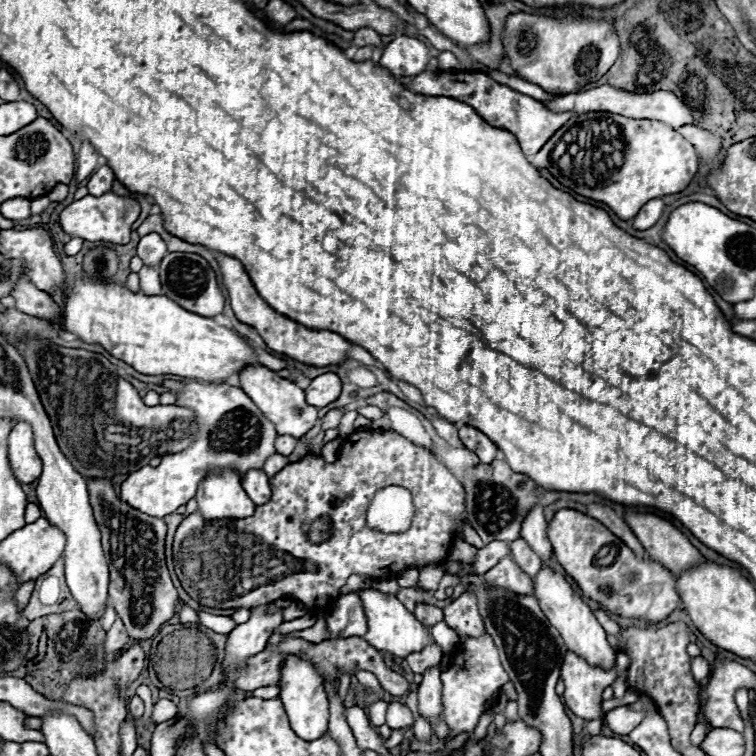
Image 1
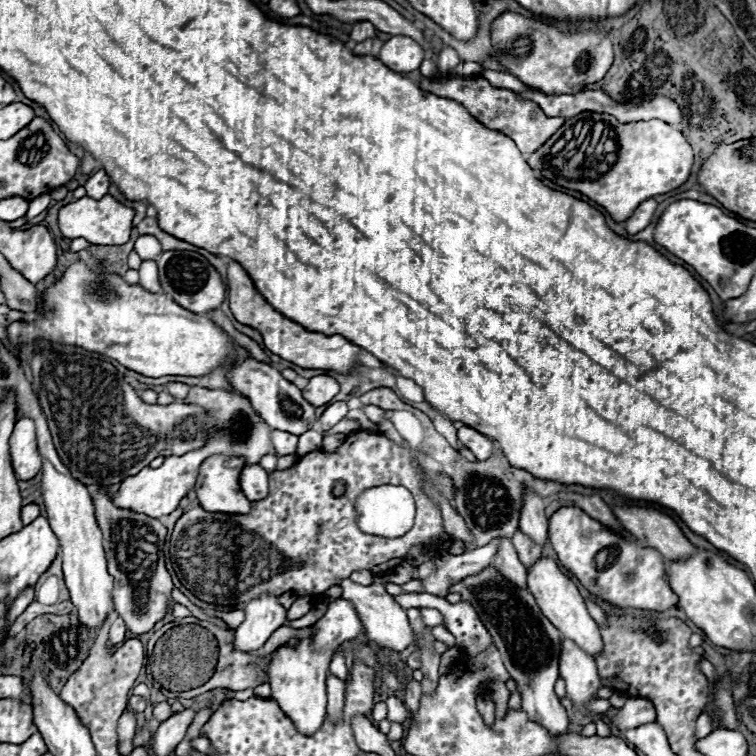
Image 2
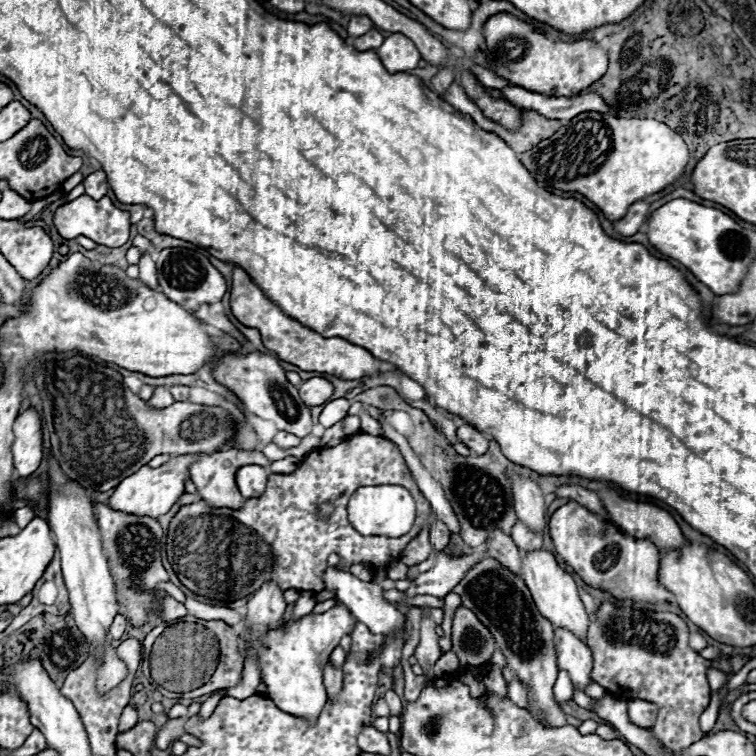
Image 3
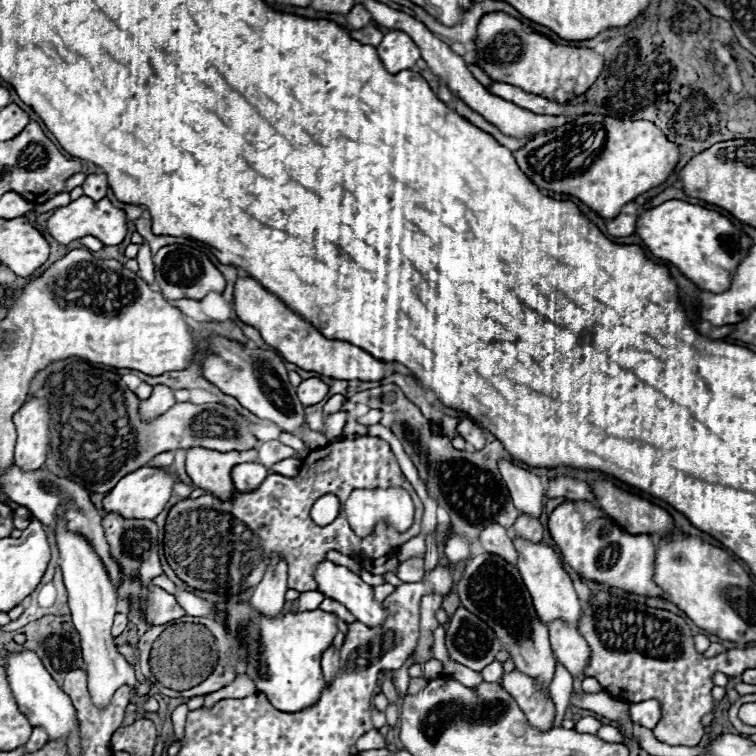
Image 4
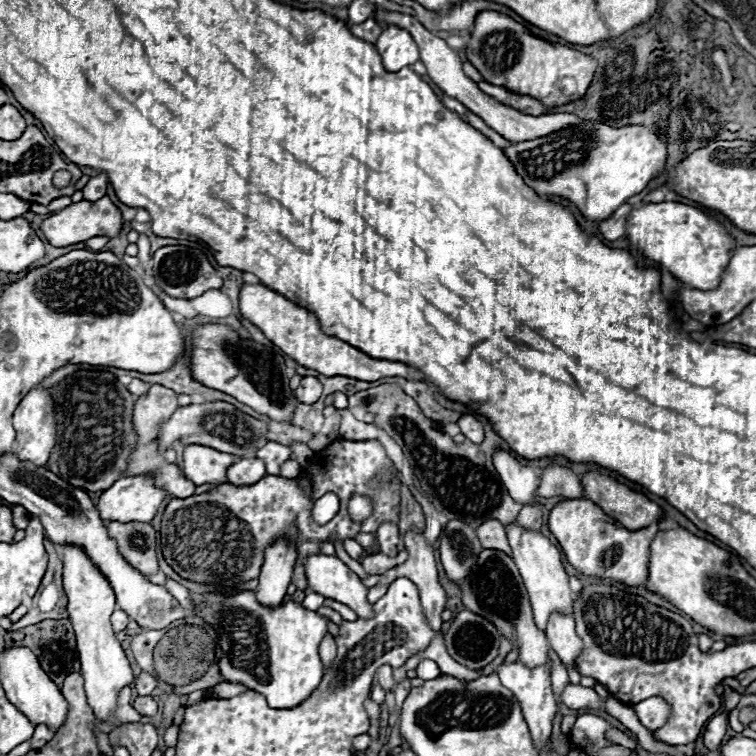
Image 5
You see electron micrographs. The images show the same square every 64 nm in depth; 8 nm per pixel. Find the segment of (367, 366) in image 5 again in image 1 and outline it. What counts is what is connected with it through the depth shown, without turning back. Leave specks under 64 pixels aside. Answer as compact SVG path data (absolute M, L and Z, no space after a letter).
M216 254L216 260L220 264L220 272L222 272L222 284L228 292L232 310L236 314L236 318L252 328L258 330L258 334L264 338L264 342L268 344L268 348L272 348L274 352L286 354L298 362L310 364L310 366L328 366L328 364L342 364L346 360L346 352L350 350L350 342L346 338L342 338L336 332L330 330L316 330L316 328L306 328L282 314L278 314L276 310L272 310L256 292L252 280L248 278L244 266L226 254Z

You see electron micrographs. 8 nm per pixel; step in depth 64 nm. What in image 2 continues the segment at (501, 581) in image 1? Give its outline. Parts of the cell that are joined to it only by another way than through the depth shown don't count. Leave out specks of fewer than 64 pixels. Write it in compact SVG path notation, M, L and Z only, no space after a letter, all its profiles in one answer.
M500 539L498 556L494 558L494 566L516 588L526 588L526 568L520 566L517 552L510 539Z

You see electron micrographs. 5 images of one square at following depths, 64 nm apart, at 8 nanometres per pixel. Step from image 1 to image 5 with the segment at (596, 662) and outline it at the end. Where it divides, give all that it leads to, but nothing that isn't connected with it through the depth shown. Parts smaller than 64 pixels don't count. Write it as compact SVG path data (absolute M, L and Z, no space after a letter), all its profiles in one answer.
M516 522L506 526L506 534L508 534L508 542L512 546L512 558L516 562L516 566L520 568L522 580L526 584L526 590L530 594L530 604L532 604L532 612L534 612L534 622L540 630L546 628L548 618L554 612L560 614L574 614L574 594L568 586L568 574L562 566L562 554L556 546L550 544L548 538L544 538L542 534L536 532L526 532L522 530Z

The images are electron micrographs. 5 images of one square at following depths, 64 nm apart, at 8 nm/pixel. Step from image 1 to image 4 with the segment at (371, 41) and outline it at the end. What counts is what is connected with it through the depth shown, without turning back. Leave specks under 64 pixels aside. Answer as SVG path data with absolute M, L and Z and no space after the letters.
M356 4L356 6L352 8L352 12L348 14L348 24L346 24L346 28L348 28L348 30L360 30L360 28L366 28L370 22L372 22L370 14L368 14L362 6Z

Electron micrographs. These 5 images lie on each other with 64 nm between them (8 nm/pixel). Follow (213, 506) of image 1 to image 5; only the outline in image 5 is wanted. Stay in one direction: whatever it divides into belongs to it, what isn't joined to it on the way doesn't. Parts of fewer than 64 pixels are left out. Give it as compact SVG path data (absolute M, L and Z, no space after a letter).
M190 444L184 448L184 474L196 486L226 484L226 470L238 460L242 460L242 456L224 454L208 446Z

